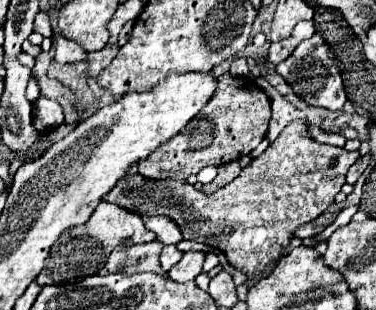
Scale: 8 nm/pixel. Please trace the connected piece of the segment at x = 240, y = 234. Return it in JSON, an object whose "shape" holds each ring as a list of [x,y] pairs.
{"shape":[[[294,119],[232,183],[212,195],[194,189],[186,181],[154,181],[142,175],[126,175],[104,201],[112,201],[140,215],[168,215],[176,221],[184,239],[202,241],[224,251],[232,267],[254,279],[262,277],[262,273],[284,253],[296,227],[316,219],[334,203],[336,193],[346,183],[346,171],[358,157],[358,151],[346,151],[314,141],[308,135],[308,123]]]}

